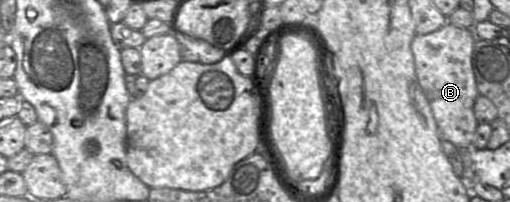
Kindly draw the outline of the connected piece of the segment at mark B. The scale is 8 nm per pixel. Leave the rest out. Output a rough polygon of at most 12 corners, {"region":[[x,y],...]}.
{"region":[[447,22],[411,42],[441,140],[473,147],[473,29]]}

